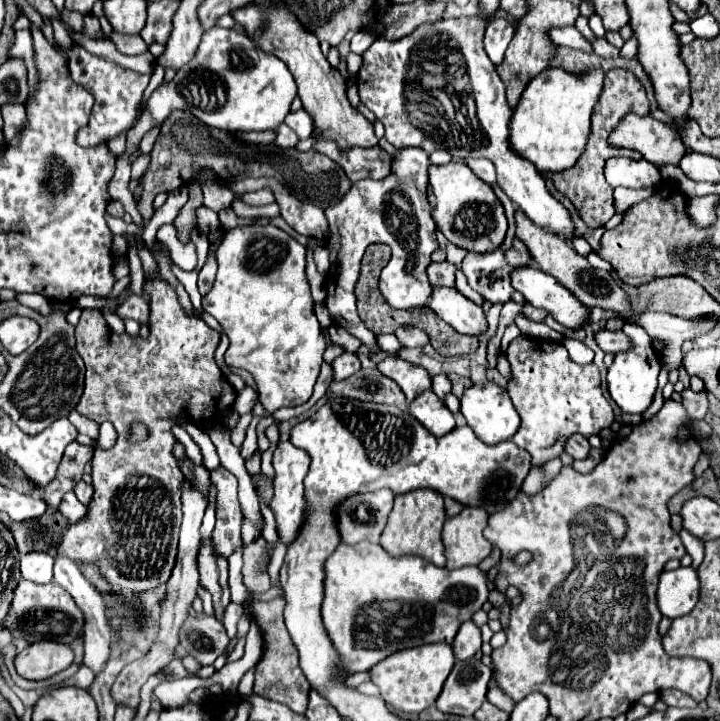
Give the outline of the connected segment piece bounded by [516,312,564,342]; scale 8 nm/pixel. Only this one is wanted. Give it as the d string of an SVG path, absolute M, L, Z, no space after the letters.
M522 312L516 316L516 324L520 328L520 332L524 336L530 336L530 338L538 338L538 340L548 340L548 342L562 342L562 334L552 330L550 326L546 326L544 322L532 322L528 320Z

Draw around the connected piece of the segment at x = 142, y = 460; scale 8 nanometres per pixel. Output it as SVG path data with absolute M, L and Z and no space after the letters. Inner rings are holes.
M158 272L152 278L144 278L142 290L150 296L148 338L130 336L128 332L116 334L106 324L102 312L94 308L82 310L80 322L76 326L76 336L78 336L76 350L86 364L84 394L76 410L82 416L94 420L96 424L102 424L104 420L112 422L118 438L110 450L94 448L94 458L92 458L94 494L88 504L88 518L84 518L84 522L72 524L66 530L60 544L60 554L72 558L78 566L84 566L84 564L98 566L100 574L104 574L104 580L110 586L120 586L124 592L132 592L132 594L162 588L170 578L170 562L160 562L160 552L170 554L170 546L174 542L174 530L176 530L178 492L184 482L184 474L180 472L178 462L172 456L172 446L176 440L170 432L170 428L176 426L172 422L172 414L194 410L196 418L186 416L186 420L192 424L198 422L198 426L206 428L212 422L222 422L226 410L236 400L234 388L228 384L228 380L222 376L220 368L214 362L214 350L220 342L220 334L212 330L204 320L196 316L188 316L178 302L176 290L166 280L162 280ZM134 420L146 422L150 430L150 436L146 442L138 442L138 444L128 442L128 430Z

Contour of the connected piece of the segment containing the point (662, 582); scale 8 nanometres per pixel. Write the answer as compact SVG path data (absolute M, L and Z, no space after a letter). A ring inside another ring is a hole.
M692 566L678 568L670 572L662 572L658 580L658 608L662 616L678 618L688 614L700 596L700 580L696 576L696 570Z

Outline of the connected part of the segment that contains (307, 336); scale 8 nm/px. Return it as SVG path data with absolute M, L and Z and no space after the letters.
M272 224L236 226L226 232L222 244L218 246L216 262L216 282L202 298L202 308L220 322L226 336L230 338L226 364L244 368L254 376L260 402L272 414L284 406L300 406L308 402L320 372L322 354L326 350L326 336L316 320L314 298L310 294L310 284L306 282L306 246Z

